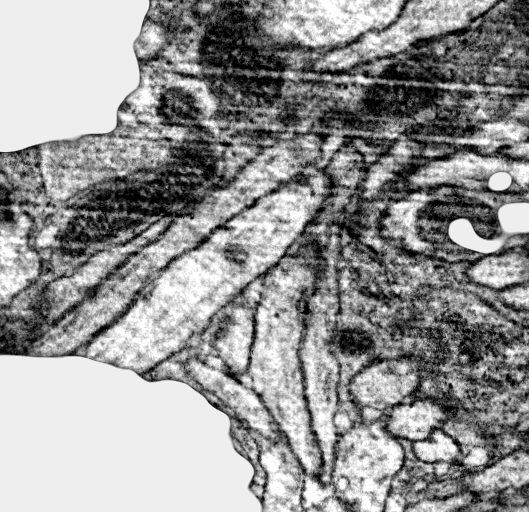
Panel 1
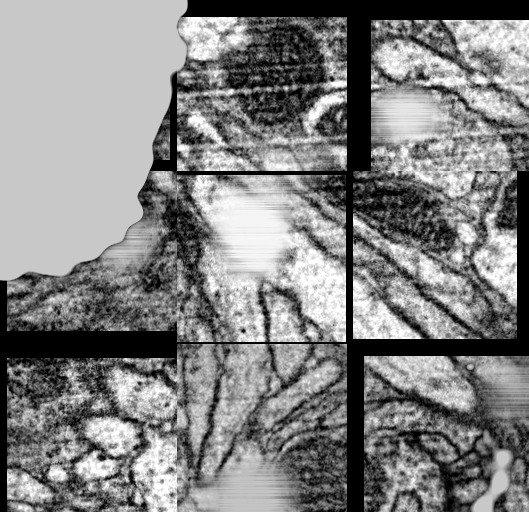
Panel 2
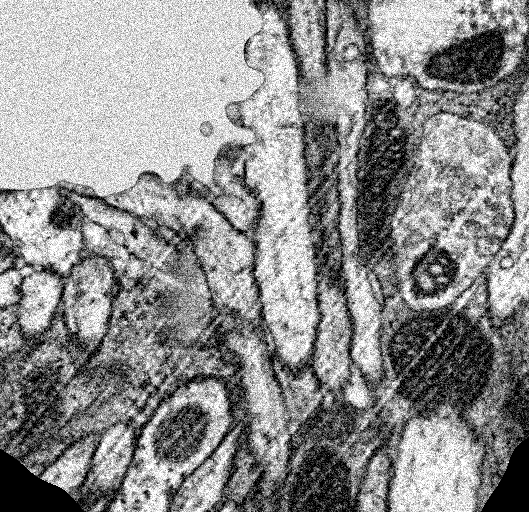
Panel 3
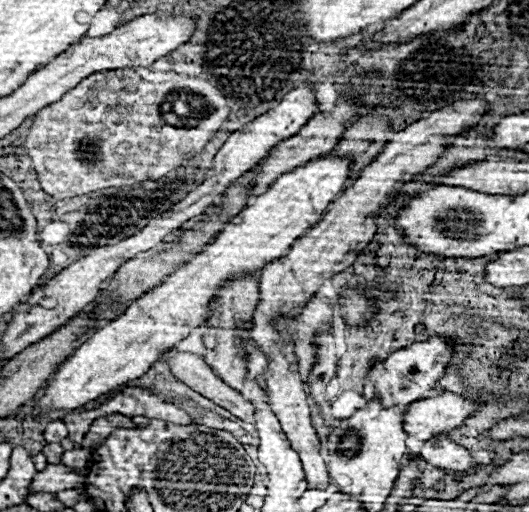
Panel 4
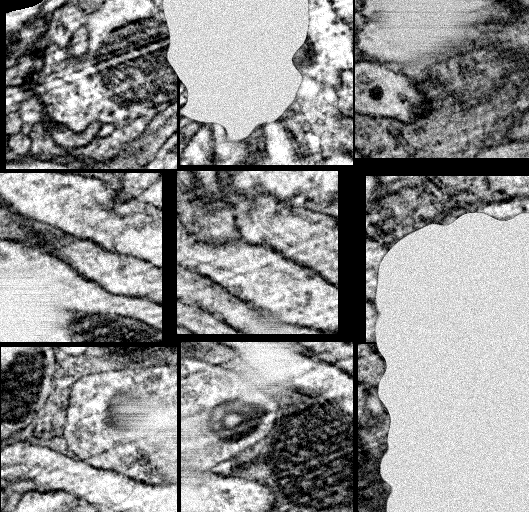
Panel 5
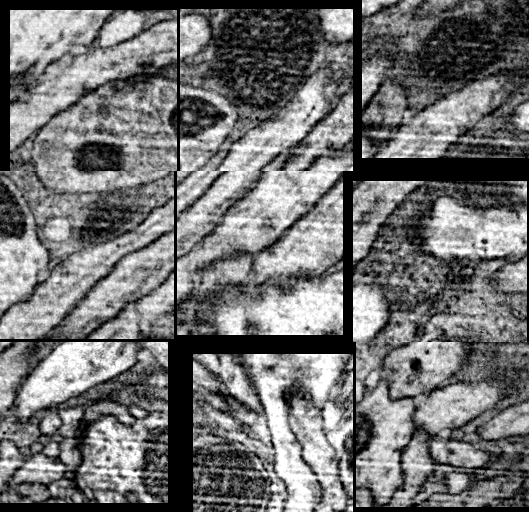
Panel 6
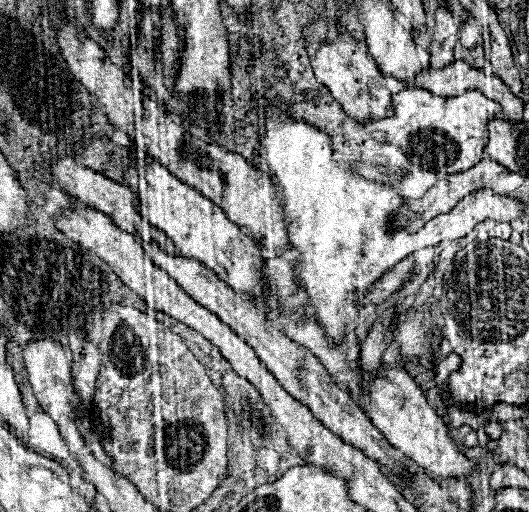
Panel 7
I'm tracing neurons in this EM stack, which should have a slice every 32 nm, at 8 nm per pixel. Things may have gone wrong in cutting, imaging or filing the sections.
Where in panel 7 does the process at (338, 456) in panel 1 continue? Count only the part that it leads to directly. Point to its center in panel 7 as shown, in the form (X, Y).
(423, 120)

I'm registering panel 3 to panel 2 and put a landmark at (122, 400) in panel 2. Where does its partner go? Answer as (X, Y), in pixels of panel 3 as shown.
(75, 304)

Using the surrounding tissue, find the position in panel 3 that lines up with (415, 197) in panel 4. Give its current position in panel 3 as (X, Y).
(227, 413)

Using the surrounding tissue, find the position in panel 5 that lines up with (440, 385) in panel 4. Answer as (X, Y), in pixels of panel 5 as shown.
(397, 70)

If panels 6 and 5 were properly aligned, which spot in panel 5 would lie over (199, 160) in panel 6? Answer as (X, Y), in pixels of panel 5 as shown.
(232, 375)

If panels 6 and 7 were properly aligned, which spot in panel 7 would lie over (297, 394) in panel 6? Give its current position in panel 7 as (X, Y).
(387, 223)

